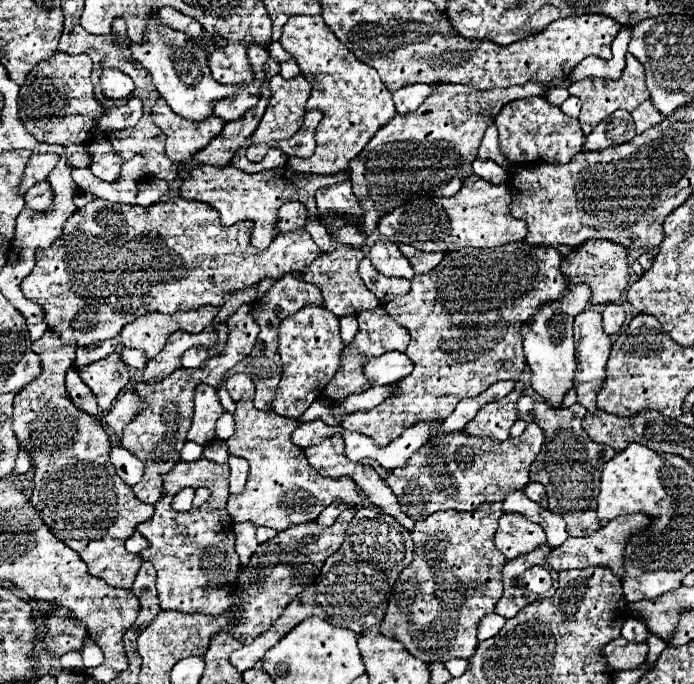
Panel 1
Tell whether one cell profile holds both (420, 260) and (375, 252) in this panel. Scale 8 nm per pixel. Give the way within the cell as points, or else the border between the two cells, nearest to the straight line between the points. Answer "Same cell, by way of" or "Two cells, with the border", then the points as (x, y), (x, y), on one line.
Two cells, with the border (399, 246), (400, 251), (404, 254), (404, 257), (408, 259), (410, 265), (412, 265), (412, 267), (414, 268), (415, 274)

